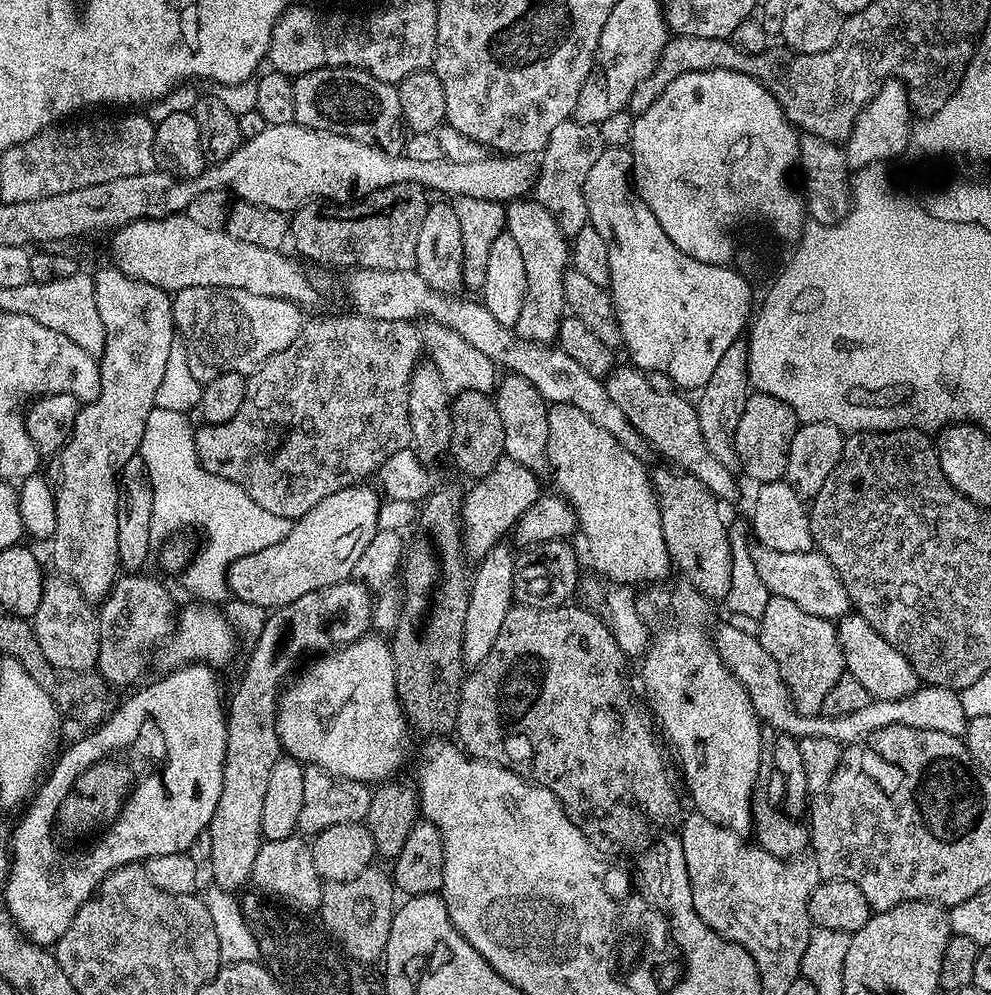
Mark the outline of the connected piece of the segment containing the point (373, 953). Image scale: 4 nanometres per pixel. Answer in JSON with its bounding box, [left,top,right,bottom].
[318,866,398,966]

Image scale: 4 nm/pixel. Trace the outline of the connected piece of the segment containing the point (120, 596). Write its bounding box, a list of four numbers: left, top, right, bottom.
[96,575,178,686]

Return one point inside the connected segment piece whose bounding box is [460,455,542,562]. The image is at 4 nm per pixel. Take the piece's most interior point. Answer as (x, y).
(494, 505)

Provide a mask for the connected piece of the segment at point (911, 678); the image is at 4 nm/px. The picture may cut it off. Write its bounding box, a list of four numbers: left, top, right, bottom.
[836,614,918,700]

